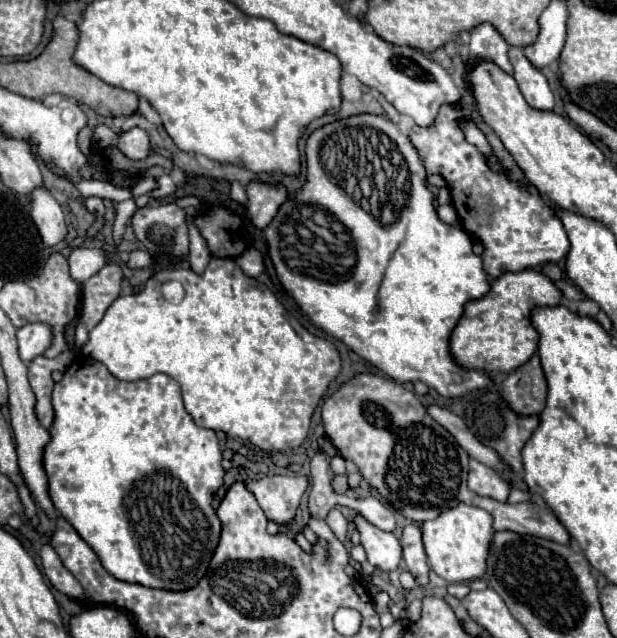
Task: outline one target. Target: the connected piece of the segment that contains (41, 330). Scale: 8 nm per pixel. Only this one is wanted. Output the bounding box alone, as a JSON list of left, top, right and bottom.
[17,324,51,362]

